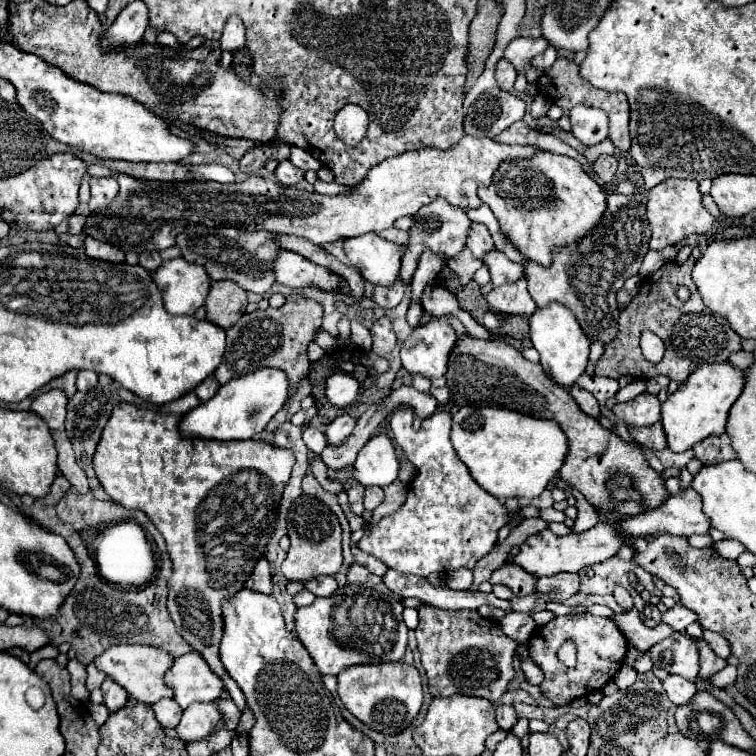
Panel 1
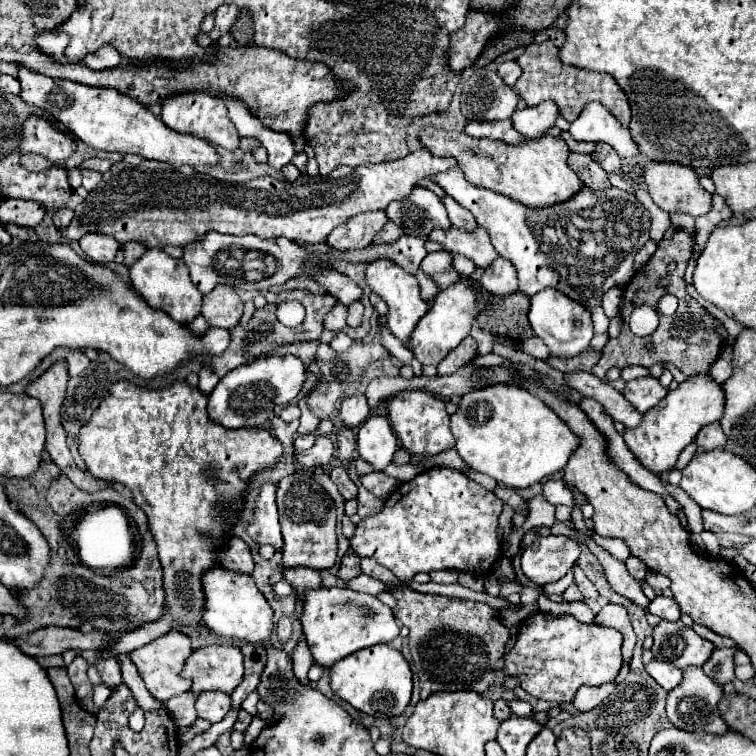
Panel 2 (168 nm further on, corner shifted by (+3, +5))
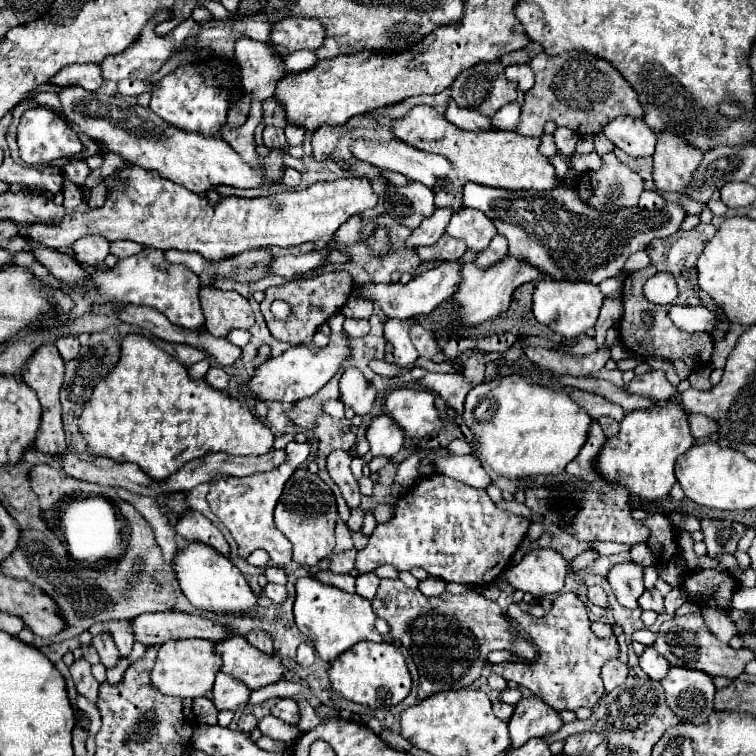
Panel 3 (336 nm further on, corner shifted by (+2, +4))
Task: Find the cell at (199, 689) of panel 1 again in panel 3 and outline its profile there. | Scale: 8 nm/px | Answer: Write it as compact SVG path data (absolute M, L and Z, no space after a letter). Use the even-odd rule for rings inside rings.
M241 635L217 643L217 653L225 661L221 671L235 679L241 679L251 691L277 683L285 671L277 653L267 657L265 653L259 653L259 649L249 645Z

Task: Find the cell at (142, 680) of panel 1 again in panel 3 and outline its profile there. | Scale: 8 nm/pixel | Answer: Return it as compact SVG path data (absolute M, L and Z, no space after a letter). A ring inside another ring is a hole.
M183 639L183 641L167 641L159 647L159 655L155 667L151 671L151 683L165 695L175 697L203 697L213 689L213 681L217 671L221 671L223 661L219 661L219 653L215 653L215 643L207 639Z

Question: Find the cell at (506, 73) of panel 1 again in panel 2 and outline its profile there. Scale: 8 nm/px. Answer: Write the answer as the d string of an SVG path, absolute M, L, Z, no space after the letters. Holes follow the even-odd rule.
M502 62L500 66L498 66L498 74L500 74L500 78L508 84L508 86L512 86L516 80L518 80L518 76L522 74L522 68L516 64L516 62Z

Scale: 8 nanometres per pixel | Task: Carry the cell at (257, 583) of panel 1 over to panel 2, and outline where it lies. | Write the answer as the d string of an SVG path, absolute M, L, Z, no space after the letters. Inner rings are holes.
M230 538L226 544L226 550L218 556L218 560L226 570L232 570L238 574L252 574L254 572L252 550L240 538Z

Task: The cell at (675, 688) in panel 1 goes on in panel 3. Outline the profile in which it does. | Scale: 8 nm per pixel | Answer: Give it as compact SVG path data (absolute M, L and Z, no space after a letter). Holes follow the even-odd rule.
M647 647L641 655L639 655L639 667L653 679L653 681L661 681L667 675L667 659L659 653L655 653L653 647Z

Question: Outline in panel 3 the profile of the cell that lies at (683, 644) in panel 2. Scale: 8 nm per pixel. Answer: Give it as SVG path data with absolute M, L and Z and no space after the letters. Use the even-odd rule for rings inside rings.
M685 615L685 617L673 617L665 621L657 633L657 641L653 647L671 663L685 669L697 669L711 677L727 677L733 679L745 671L745 665L753 657L749 649L741 647L739 651L729 647L727 643L721 643L715 639L715 635L705 627L703 615Z

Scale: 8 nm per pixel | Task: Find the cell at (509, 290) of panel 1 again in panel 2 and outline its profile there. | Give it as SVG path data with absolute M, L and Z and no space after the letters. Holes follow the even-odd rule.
M496 258L490 268L486 268L480 284L494 296L508 296L518 292L516 268L506 258Z

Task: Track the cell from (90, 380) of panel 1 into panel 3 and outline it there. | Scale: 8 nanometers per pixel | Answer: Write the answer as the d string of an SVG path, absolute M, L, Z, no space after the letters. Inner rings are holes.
M69 335L69 337L59 337L59 339L55 341L55 347L57 347L59 355L63 357L63 361L71 361L71 359L75 359L75 357L79 355L79 341L77 341L77 337L73 337L73 335Z

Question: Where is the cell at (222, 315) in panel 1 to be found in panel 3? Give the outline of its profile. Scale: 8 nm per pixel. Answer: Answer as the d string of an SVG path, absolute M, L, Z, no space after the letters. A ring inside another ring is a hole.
M201 287L201 307L205 313L205 329L215 337L227 337L233 329L251 329L255 323L249 299L235 291Z

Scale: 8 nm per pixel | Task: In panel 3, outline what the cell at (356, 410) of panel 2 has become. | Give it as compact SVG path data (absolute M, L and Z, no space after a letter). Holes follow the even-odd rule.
M349 367L345 369L345 373L341 375L341 381L339 381L339 389L341 389L341 395L343 395L343 401L357 413L357 415L367 415L373 407L373 401L375 401L375 387L371 383L365 381L365 377L361 375L359 369L355 367Z

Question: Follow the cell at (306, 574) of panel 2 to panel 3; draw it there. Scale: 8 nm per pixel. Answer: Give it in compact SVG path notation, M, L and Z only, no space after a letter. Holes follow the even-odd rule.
M267 567L265 577L271 583L287 583L287 575L285 575L285 571L281 567Z

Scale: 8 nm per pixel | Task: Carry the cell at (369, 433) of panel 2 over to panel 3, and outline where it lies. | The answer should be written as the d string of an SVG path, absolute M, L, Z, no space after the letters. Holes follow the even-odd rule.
M389 415L375 417L367 429L367 437L371 443L371 453L385 457L395 455L405 441L403 429L399 429L399 425Z

